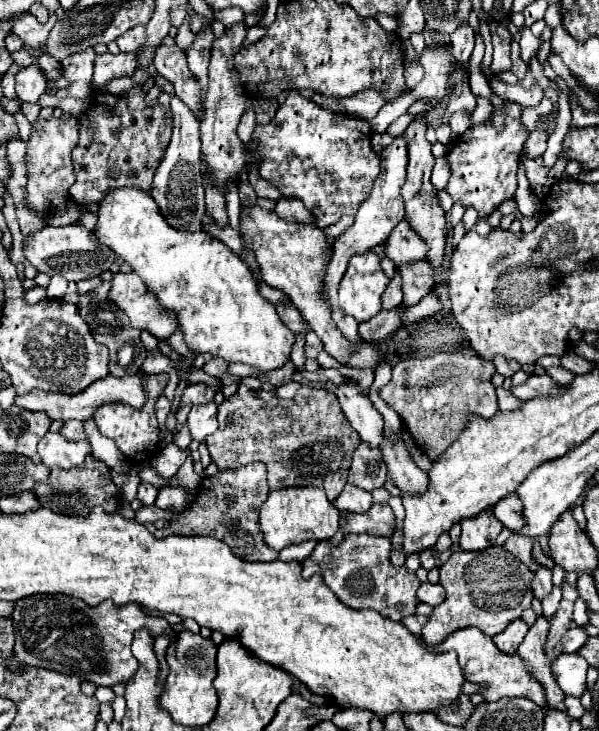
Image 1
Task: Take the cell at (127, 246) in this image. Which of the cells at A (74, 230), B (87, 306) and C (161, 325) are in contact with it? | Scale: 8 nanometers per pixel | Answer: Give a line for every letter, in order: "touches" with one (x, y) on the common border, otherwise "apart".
A: touches (104, 244)
B: apart
C: touches (156, 298)

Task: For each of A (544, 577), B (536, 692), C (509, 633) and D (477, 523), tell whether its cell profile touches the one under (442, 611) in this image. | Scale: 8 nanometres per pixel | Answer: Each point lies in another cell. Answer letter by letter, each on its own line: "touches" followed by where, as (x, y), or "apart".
A: touches (530, 586)
B: touches (461, 629)
C: touches (506, 626)
D: touches (477, 550)

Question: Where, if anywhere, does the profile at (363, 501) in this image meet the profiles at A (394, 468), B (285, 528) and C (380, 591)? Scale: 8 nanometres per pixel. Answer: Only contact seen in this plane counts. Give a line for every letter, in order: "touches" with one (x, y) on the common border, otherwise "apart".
A: apart
B: touches (336, 508)
C: apart

